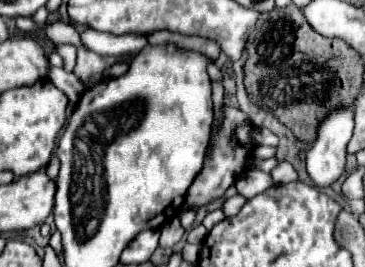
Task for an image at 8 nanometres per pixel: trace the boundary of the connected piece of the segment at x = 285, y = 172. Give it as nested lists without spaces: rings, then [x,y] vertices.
[[[278,162],[278,166],[270,172],[274,184],[286,184],[286,182],[294,182],[298,180],[298,172],[294,170],[294,166],[290,162]]]

